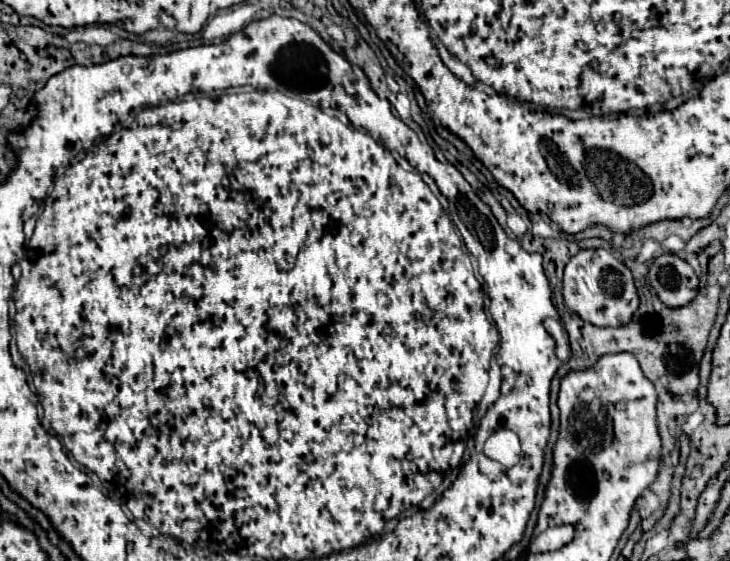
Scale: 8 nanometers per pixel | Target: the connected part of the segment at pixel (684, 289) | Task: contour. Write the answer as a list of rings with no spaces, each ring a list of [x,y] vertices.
[[[663,254],[649,266],[649,282],[663,304],[679,308],[697,296],[699,278],[693,268],[675,254]]]

